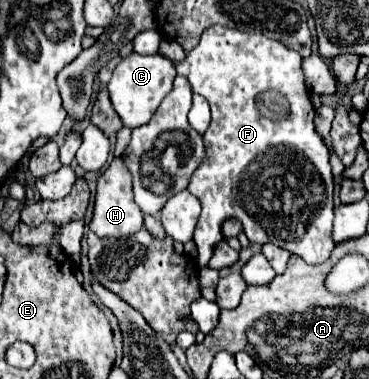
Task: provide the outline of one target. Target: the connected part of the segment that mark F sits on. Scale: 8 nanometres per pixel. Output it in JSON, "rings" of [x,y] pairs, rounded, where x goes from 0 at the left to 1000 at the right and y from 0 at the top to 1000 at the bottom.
{"rings":[[[577,66],[566,71],[550,92],[545,92],[534,124],[518,135],[518,140],[501,140],[501,156],[496,161],[474,161],[469,166],[480,193],[507,203],[512,219],[518,219],[518,235],[523,245],[539,245],[550,251],[566,277],[572,277],[572,330],[566,340],[556,346],[550,367],[556,367],[556,388],[561,388],[561,409],[550,420],[550,430],[539,435],[539,446],[523,456],[518,467],[518,483],[512,483],[512,504],[545,530],[545,567],[539,567],[539,583],[534,583],[534,599],[528,599],[528,620],[523,620],[523,636],[539,657],[539,673],[534,673],[534,694],[539,704],[556,704],[577,673],[577,657],[583,646],[599,636],[599,594],[610,578],[642,578],[653,583],[659,594],[659,609],[669,620],[669,631],[680,641],[702,641],[702,646],[718,646],[718,641],[740,641],[794,673],[810,673],[827,694],[837,699],[859,699],[859,694],[875,694],[897,678],[897,662],[908,652],[908,636],[897,625],[897,604],[902,604],[905,575],[905,464],[897,462],[897,435],[892,435],[892,393],[881,377],[870,377],[870,361],[859,356],[854,346],[854,288],[843,277],[843,261],[837,261],[837,240],[827,230],[827,214],[821,214],[821,193],[816,193],[816,145],[783,124],[772,124],[762,108],[745,108],[745,103],[729,103],[718,98],[713,87],[664,87],[664,82],[648,82],[648,77],[621,77],[621,71],[599,71],[599,66]]]}

